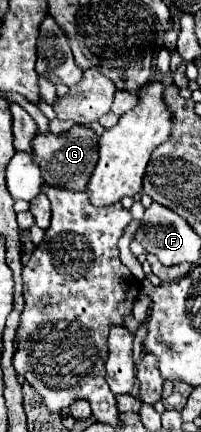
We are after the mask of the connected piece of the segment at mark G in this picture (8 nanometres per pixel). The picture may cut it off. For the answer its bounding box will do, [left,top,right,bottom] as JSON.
[31,124,97,190]

